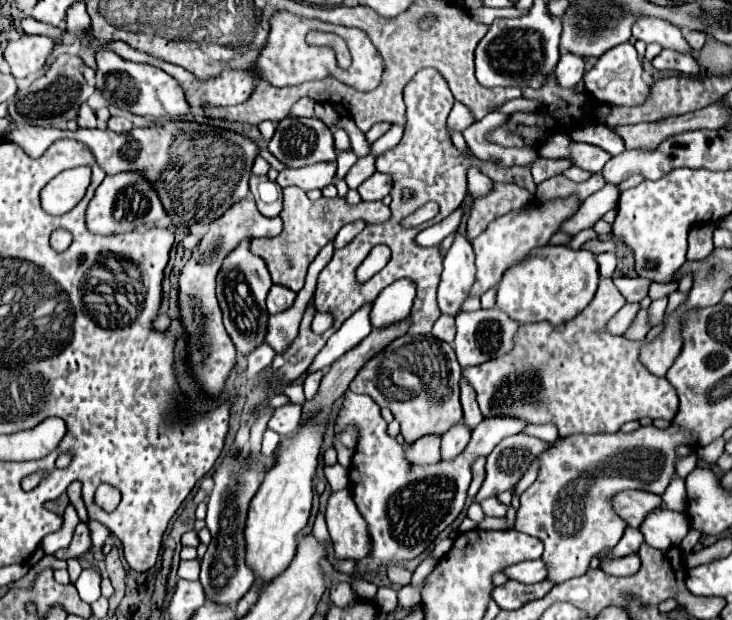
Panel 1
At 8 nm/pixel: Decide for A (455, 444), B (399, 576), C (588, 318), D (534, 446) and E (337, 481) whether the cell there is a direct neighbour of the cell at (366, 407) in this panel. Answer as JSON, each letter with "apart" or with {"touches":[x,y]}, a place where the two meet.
{"A":{"touches":[462,449]},"B":{"touches":[395,564]},"C":{"touches":[506,416]},"D":{"touches":[502,440]},"E":{"touches":[348,478]}}

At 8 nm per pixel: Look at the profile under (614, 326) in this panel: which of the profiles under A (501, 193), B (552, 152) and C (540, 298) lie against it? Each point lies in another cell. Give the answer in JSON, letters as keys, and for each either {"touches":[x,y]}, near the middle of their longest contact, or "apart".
{"A":"apart","B":"apart","C":"apart"}

